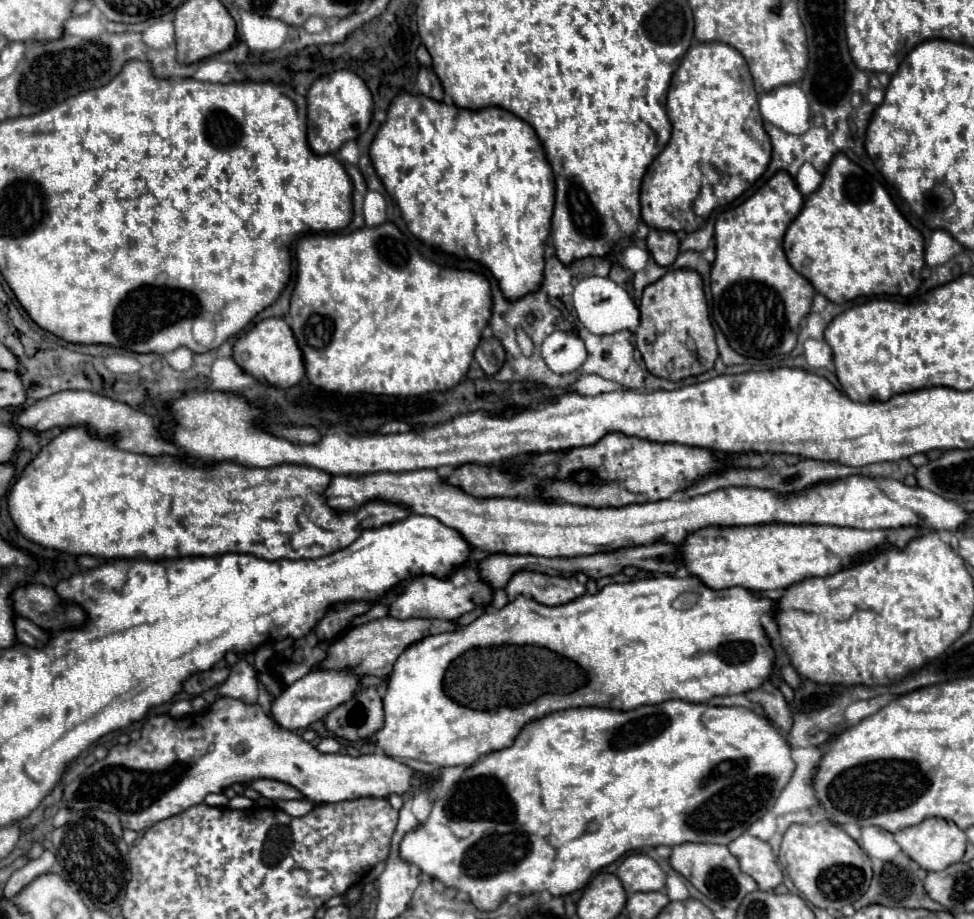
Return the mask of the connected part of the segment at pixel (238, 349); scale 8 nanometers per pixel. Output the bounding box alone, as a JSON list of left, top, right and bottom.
[232,318,306,388]

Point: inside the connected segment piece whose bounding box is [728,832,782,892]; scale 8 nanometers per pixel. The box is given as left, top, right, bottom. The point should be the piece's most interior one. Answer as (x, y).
(755, 857)

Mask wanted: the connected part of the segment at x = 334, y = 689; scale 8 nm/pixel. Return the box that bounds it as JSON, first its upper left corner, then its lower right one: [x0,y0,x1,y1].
[272,668,360,730]

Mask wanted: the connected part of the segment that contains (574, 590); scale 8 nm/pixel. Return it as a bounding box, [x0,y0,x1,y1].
[504,572,586,606]

